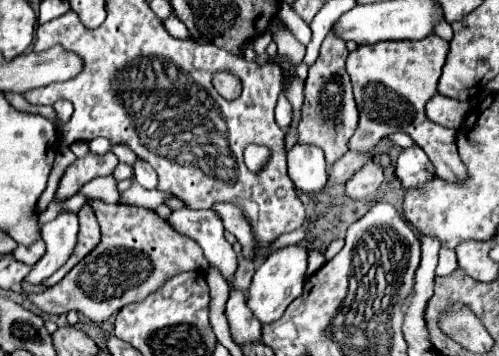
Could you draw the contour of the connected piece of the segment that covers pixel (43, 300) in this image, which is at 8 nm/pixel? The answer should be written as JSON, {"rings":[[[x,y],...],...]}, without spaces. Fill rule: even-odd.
{"rings":[[[92,200],[90,206],[98,216],[102,240],[56,286],[40,294],[28,294],[30,302],[42,312],[66,314],[76,310],[92,322],[104,322],[126,304],[144,300],[144,296],[160,288],[160,284],[174,274],[186,270],[204,272],[208,268],[208,260],[200,252],[200,246],[176,234],[176,230],[152,210],[128,204],[106,204],[102,200]]]}

